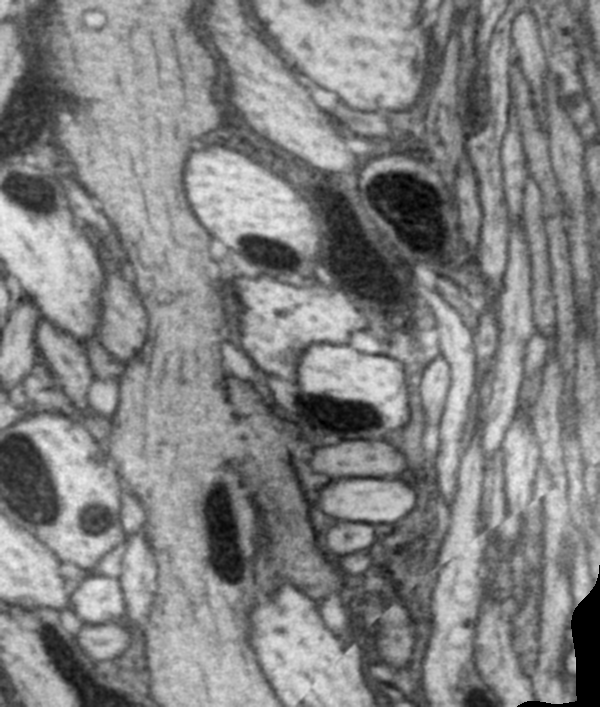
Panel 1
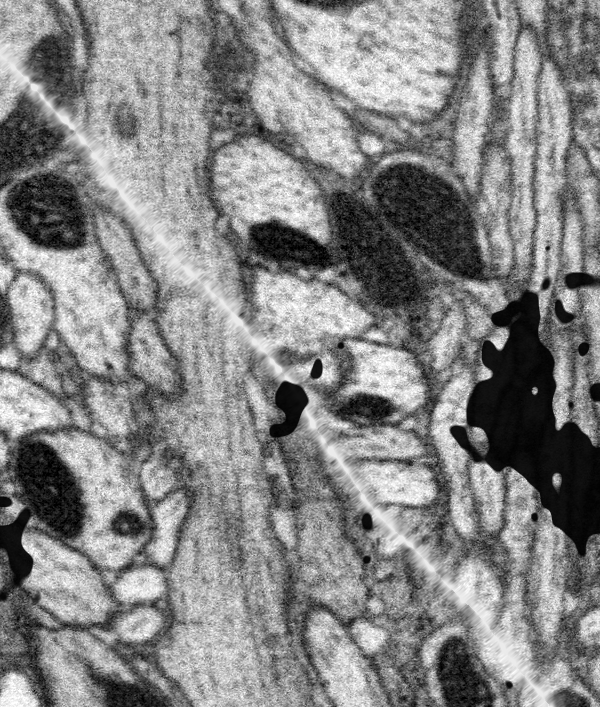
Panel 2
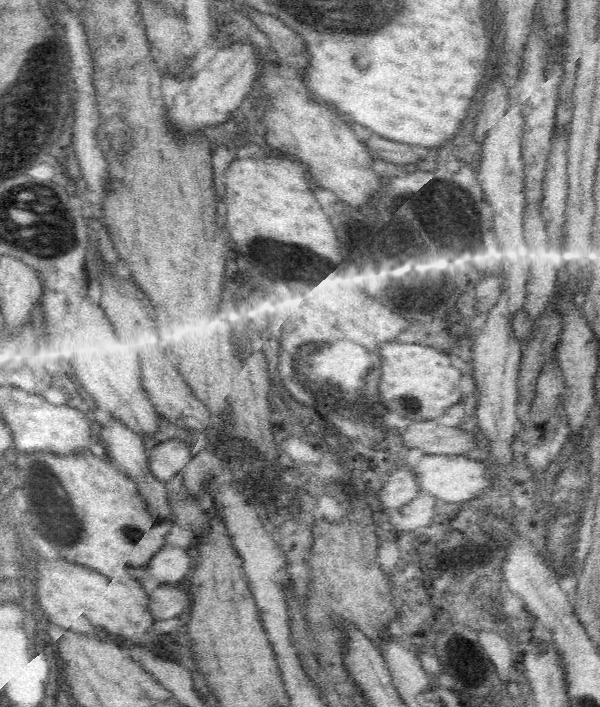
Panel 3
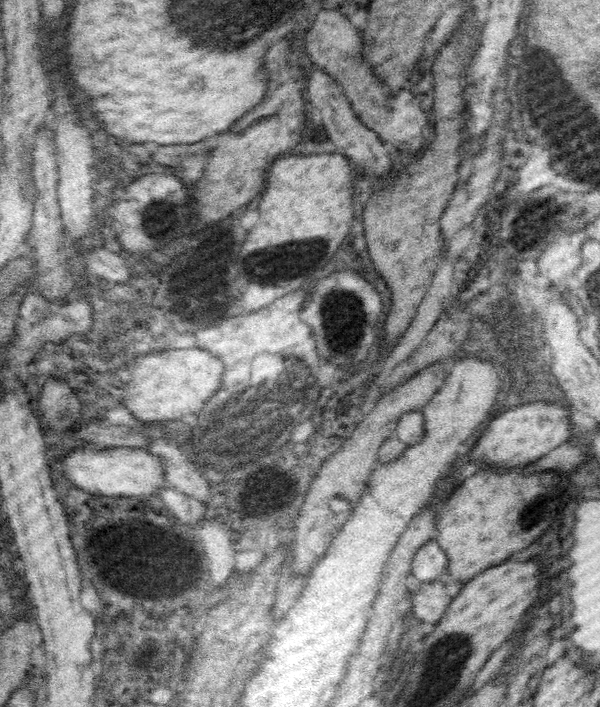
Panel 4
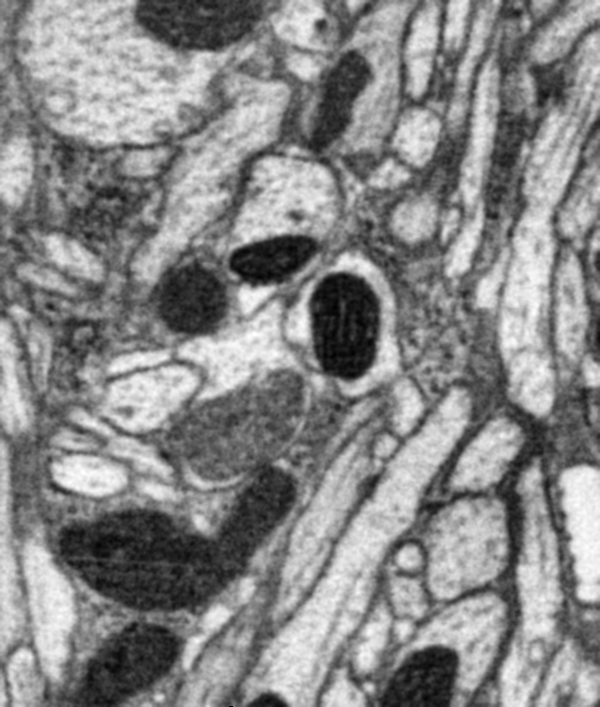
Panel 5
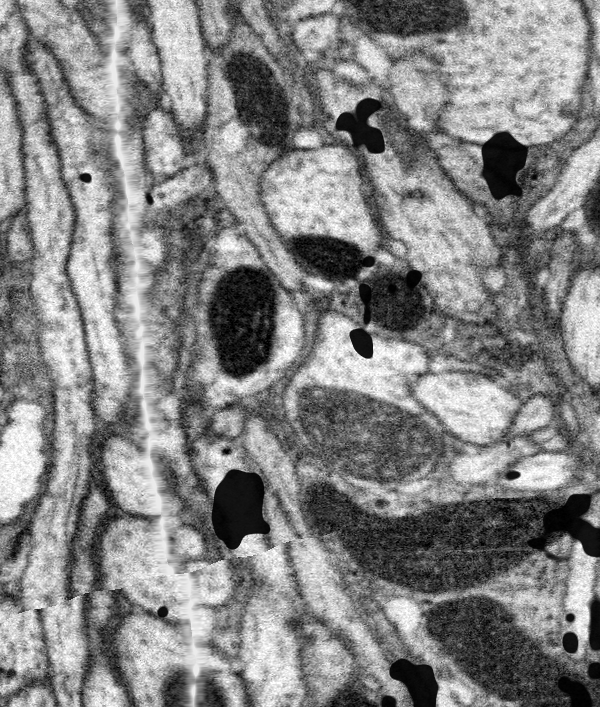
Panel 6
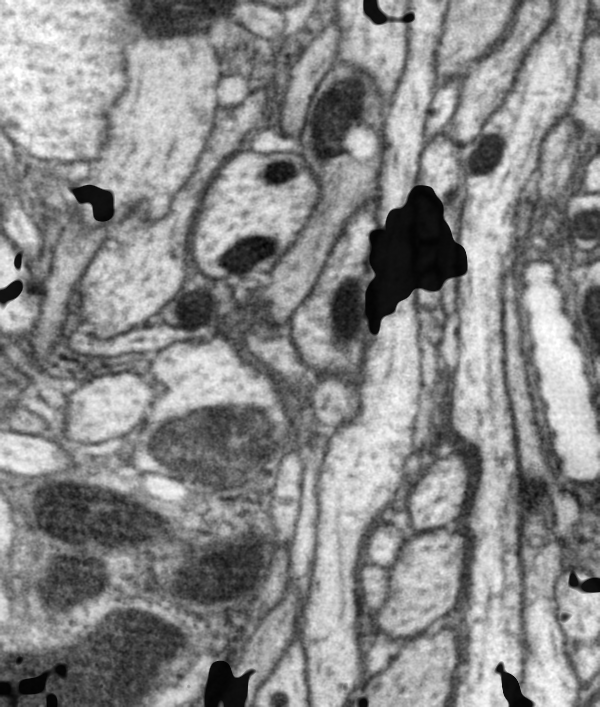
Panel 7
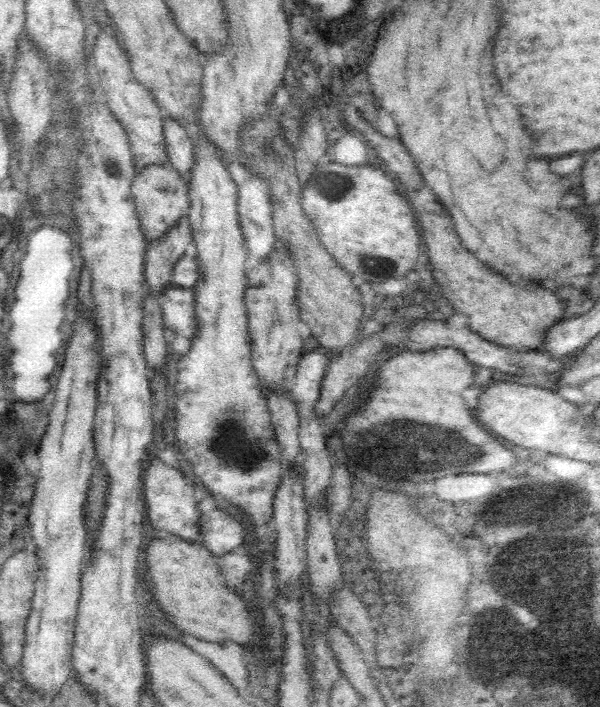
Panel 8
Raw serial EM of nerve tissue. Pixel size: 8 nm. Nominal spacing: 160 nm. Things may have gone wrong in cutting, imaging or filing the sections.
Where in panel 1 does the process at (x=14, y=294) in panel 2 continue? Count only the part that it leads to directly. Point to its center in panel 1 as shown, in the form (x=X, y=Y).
(x=16, y=357)

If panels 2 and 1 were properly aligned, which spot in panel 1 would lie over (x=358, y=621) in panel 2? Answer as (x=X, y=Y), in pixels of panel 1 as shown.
(x=343, y=626)

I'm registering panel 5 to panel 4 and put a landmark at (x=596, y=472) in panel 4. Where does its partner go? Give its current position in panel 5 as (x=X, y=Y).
(x=588, y=477)

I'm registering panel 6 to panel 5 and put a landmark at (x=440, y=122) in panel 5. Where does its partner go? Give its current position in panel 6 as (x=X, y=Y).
(x=155, y=113)

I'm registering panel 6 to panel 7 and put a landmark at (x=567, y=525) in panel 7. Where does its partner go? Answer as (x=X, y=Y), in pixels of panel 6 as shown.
(x=24, y=524)

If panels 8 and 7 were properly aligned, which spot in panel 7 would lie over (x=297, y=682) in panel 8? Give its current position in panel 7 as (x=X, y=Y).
(x=301, y=691)

